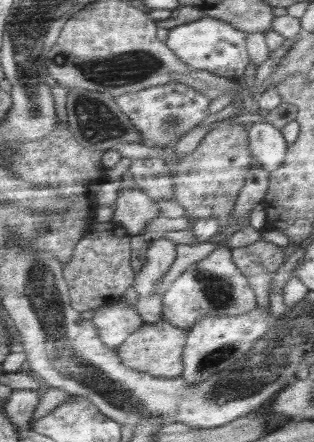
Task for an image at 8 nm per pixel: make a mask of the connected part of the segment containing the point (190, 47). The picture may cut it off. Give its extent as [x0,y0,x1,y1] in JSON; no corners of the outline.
[165,17,249,80]

